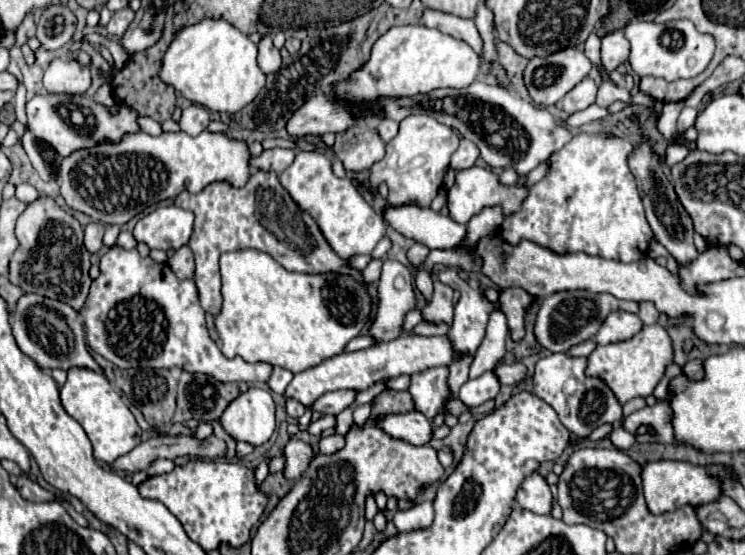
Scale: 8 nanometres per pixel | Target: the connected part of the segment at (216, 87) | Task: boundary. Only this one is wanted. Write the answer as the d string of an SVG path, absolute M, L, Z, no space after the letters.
M206 18L194 26L180 30L180 34L174 38L164 56L160 78L162 82L174 86L176 92L180 92L184 98L188 98L194 104L202 104L214 112L236 114L246 104L250 104L250 100L254 100L254 96L258 96L258 92L266 86L266 74L258 68L256 56L258 56L258 46L246 34L242 34L232 24L226 24L226 20Z

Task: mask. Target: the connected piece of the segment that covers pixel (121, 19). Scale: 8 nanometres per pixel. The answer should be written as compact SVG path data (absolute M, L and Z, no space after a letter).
M130 8L118 10L118 12L112 14L112 20L110 20L110 24L106 26L106 30L108 30L112 36L122 36L132 20L134 20L134 12L132 12Z

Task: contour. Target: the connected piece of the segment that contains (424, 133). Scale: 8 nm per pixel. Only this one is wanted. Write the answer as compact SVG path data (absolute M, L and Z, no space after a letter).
M414 114L414 116L408 116L400 122L400 132L394 136L394 140L390 140L386 144L386 156L378 162L378 164L372 164L370 168L370 184L374 188L378 188L382 182L386 182L388 186L388 202L392 206L404 206L404 204L416 204L420 208L428 208L430 202L434 200L434 196L438 194L440 186L442 186L442 178L444 178L444 172L448 170L448 164L450 164L450 156L456 152L458 148L458 134L446 126L446 124L440 124L438 120L430 118L430 116L420 116L420 114Z

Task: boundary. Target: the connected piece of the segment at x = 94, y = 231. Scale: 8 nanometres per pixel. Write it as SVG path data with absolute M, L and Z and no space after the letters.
M94 222L88 224L84 230L84 246L88 252L98 252L102 248L102 236L104 236L104 224Z

